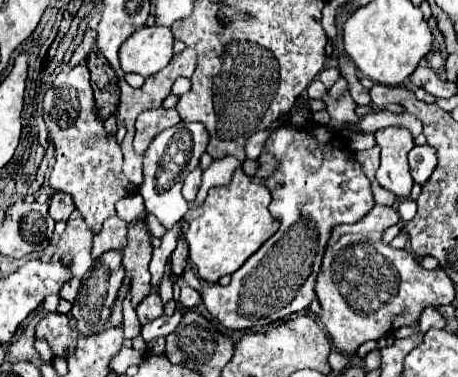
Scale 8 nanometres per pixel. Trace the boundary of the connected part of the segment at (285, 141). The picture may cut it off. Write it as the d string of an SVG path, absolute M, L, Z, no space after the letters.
M309 122L305 128L297 128L297 130L281 126L273 130L271 138L265 142L265 152L275 154L275 158L279 160L279 170L265 180L265 186L273 196L273 202L269 204L269 212L281 222L279 230L259 248L257 254L253 254L237 272L233 272L229 286L221 286L221 284L203 286L197 274L193 272L191 264L187 264L181 276L189 286L199 290L207 310L229 330L253 328L257 324L267 326L269 322L287 318L295 312L309 308L309 304L315 298L315 276L321 268L321 258L333 226L355 224L375 206L369 180L363 174L361 166L351 158L351 152L345 150L341 136L337 132L327 132L327 128L321 124Z

